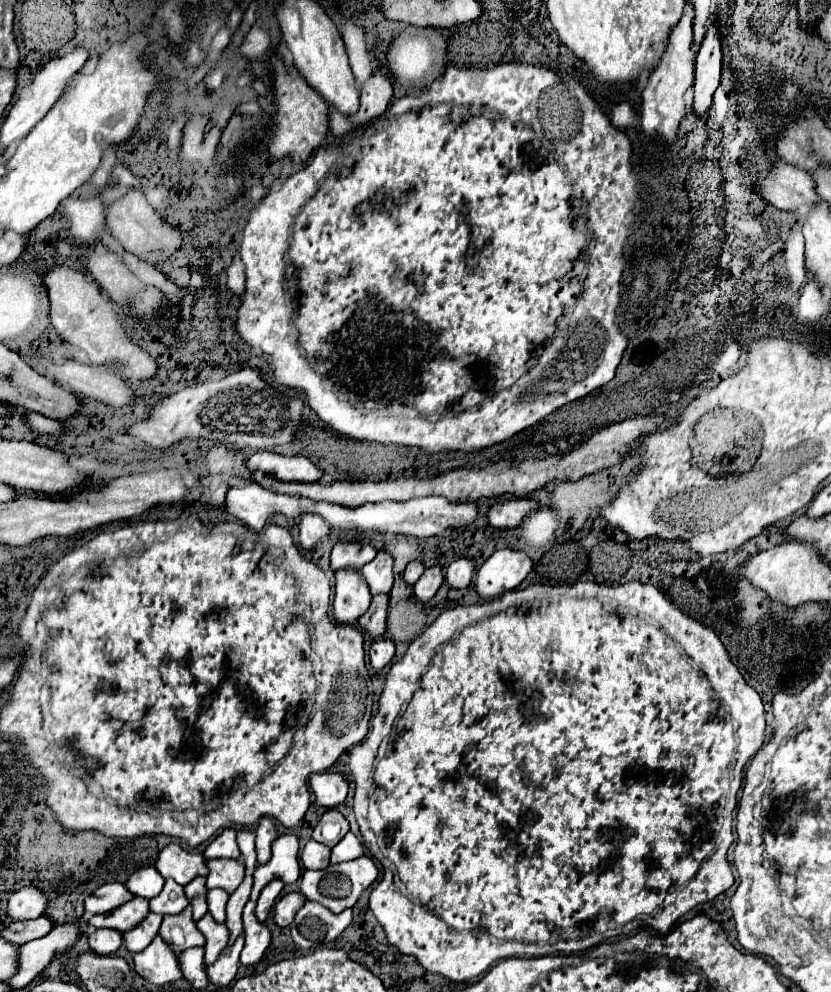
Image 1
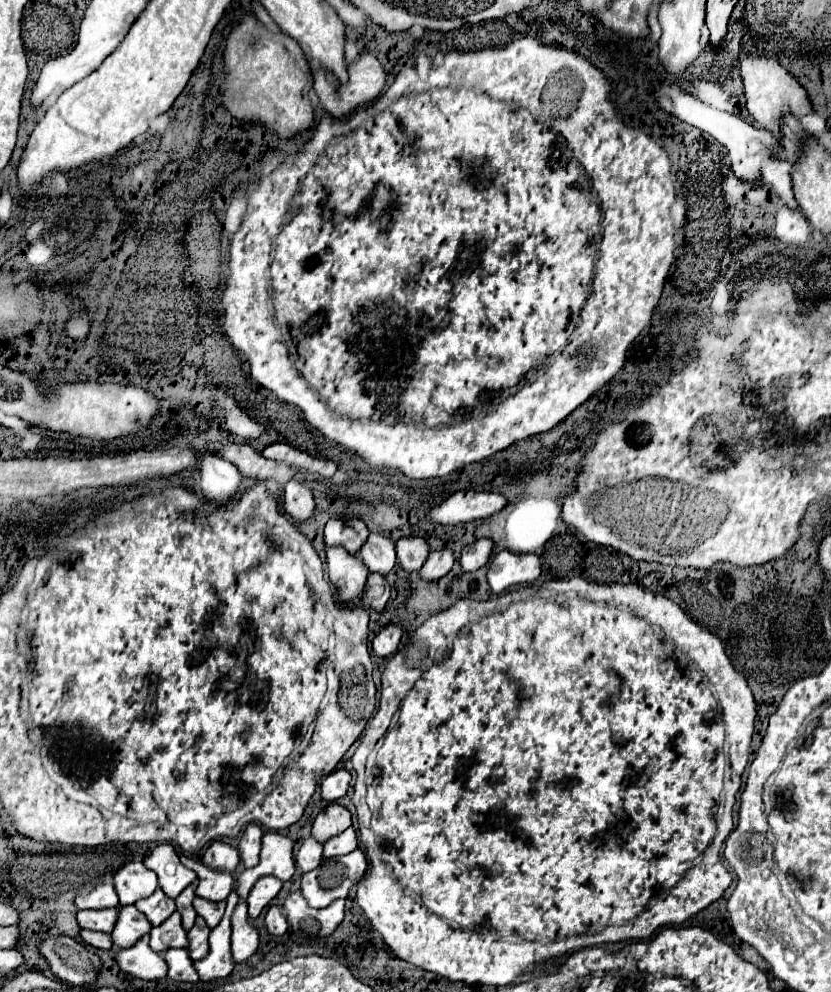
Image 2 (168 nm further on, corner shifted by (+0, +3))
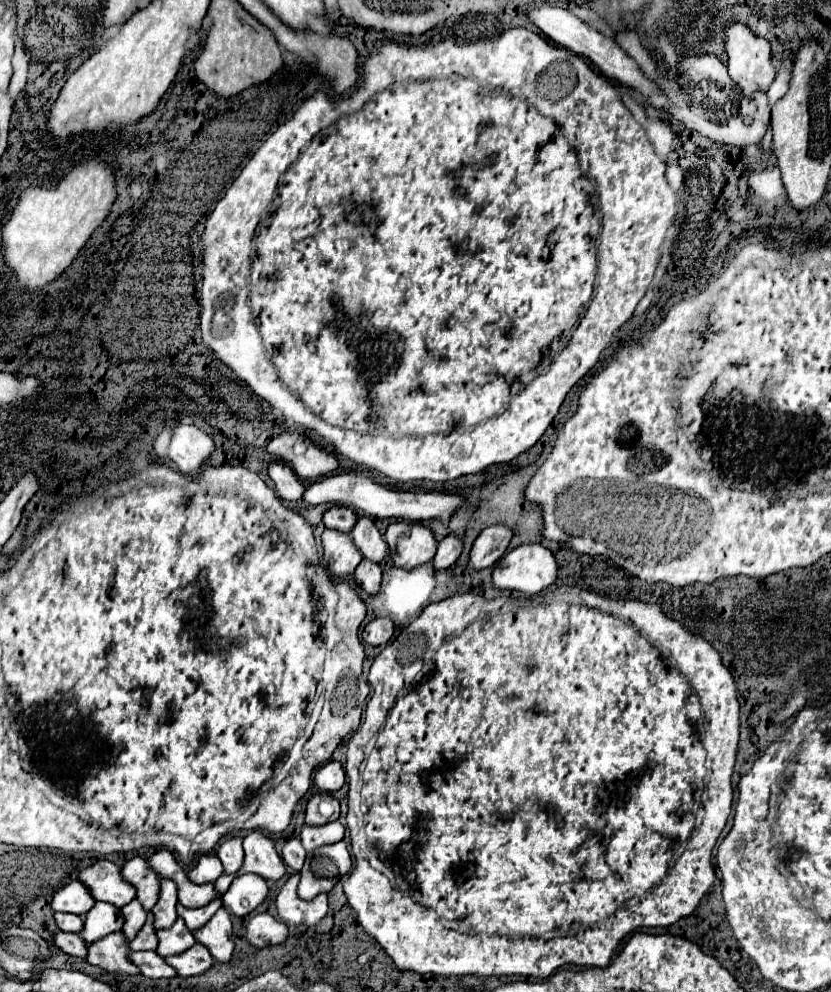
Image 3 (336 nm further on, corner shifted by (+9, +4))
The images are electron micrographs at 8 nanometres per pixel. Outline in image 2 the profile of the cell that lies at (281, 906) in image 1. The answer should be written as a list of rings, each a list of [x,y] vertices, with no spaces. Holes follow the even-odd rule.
[[[271,906],[265,916],[265,926],[269,934],[285,934],[287,932],[287,920],[281,914],[279,906]]]

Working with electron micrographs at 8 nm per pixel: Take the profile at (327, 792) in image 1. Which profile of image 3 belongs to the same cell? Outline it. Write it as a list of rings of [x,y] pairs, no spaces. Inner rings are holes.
[[[328,761],[326,765],[322,765],[314,777],[316,787],[322,793],[334,793],[344,785],[344,767],[340,761]]]

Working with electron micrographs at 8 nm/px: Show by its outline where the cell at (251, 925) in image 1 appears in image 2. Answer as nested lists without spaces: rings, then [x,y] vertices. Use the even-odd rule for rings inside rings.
[[[241,900],[237,904],[237,908],[235,908],[233,916],[231,916],[231,926],[233,926],[233,934],[231,934],[233,960],[235,962],[245,962],[259,948],[259,932],[249,920],[245,900]]]

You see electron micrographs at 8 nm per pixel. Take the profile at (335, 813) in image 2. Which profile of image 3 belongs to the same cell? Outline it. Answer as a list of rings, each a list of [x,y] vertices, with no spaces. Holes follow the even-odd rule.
[[[318,793],[314,795],[310,801],[308,801],[308,809],[306,809],[306,823],[308,825],[326,825],[330,821],[338,821],[338,815],[340,815],[340,803],[336,797],[332,797],[330,793]],[[320,801],[328,801],[332,807],[334,807],[334,813],[330,817],[324,817],[320,815],[318,811],[318,805]]]

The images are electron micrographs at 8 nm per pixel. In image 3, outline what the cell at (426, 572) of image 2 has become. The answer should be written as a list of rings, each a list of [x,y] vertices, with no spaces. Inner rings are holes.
[[[456,535],[444,537],[438,543],[438,551],[434,557],[434,569],[448,569],[452,563],[456,563],[462,549],[464,549],[464,543],[460,537],[456,537]]]

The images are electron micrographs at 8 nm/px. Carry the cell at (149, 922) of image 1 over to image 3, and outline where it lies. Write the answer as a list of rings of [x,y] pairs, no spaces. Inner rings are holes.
[[[96,903],[84,915],[84,929],[80,931],[80,937],[84,937],[86,943],[92,943],[108,933],[120,931],[122,923],[124,923],[124,919],[120,915],[120,909],[116,909],[108,903]]]

